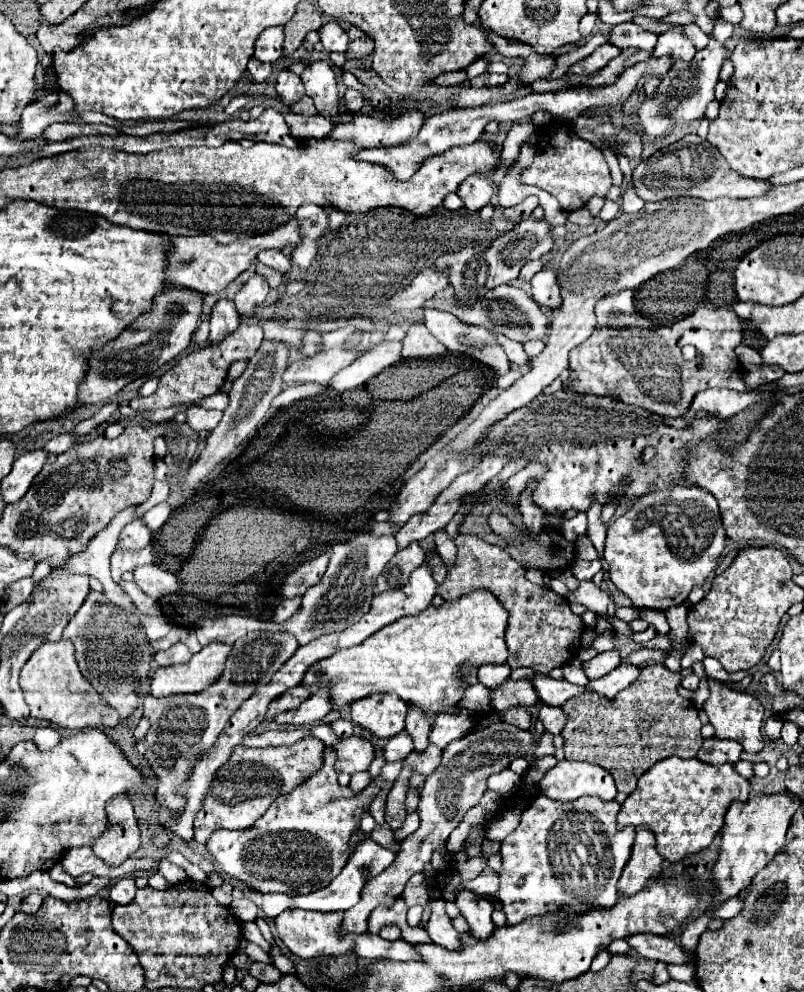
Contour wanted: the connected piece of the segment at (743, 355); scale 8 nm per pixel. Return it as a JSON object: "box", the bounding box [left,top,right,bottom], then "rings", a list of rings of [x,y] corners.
{"box":[736,345,762,365],"rings":[[[740,345],[740,347],[736,349],[736,355],[738,355],[740,361],[750,361],[752,365],[760,365],[760,363],[762,363],[760,353],[758,353],[756,349],[752,349],[752,347],[746,347],[746,345]]]}

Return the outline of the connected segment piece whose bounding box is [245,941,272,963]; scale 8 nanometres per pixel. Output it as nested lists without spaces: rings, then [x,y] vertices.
[[[247,941],[245,947],[245,954],[254,961],[260,961],[264,963],[272,963],[270,955],[264,952],[258,945]]]

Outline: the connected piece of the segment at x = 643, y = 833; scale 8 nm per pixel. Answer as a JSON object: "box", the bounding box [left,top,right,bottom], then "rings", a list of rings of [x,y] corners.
{"box":[618,827,664,895],"rings":[[[636,827],[632,857],[622,871],[622,877],[618,881],[618,891],[622,895],[638,893],[648,879],[654,879],[660,875],[662,861],[664,859],[656,851],[656,837],[652,835],[652,831],[644,827]]]}

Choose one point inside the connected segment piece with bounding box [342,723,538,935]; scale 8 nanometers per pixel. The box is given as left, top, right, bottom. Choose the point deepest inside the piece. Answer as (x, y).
(459, 783)

